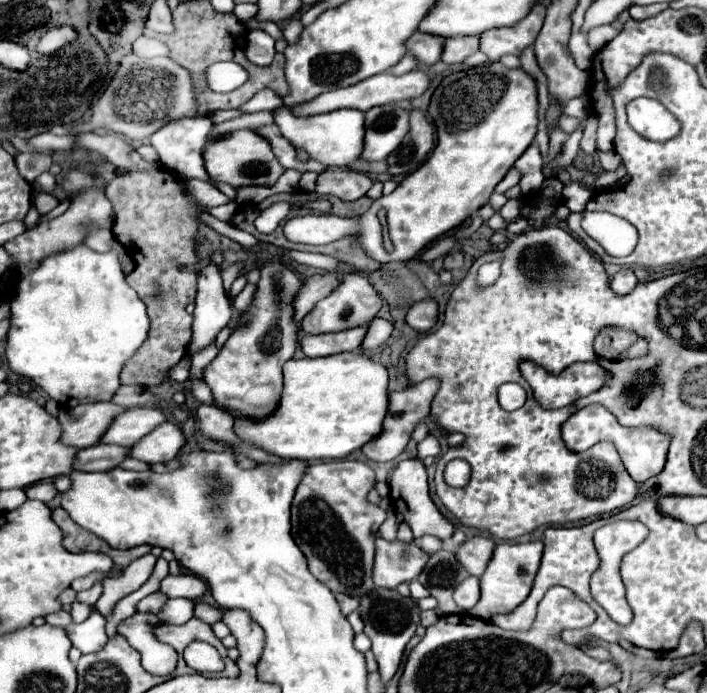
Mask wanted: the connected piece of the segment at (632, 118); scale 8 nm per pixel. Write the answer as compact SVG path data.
M637 98L627 106L629 124L649 140L669 140L679 130L677 118L653 98Z

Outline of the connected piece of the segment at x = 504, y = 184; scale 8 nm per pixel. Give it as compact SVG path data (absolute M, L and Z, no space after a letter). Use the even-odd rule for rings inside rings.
M511 168L507 174L505 174L505 178L497 184L497 188L495 188L495 192L505 192L507 188L511 188L511 186L515 186L519 180L521 180L521 172L517 170L517 168Z

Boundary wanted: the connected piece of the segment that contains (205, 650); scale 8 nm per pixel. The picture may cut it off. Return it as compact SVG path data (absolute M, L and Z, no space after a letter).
M191 642L187 646L187 652L185 652L185 660L187 664L201 672L201 674L209 674L209 672L221 672L223 670L223 660L219 656L219 652L207 644L207 642Z

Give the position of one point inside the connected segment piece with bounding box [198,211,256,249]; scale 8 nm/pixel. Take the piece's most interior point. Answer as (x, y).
(226, 229)

